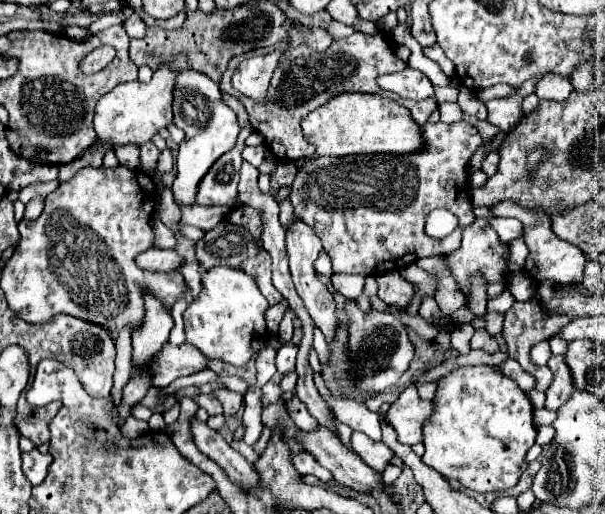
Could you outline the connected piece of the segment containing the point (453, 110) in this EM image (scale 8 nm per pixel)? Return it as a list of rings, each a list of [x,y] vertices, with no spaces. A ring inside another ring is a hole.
[[[441,103],[439,105],[439,113],[441,113],[441,121],[443,123],[457,123],[463,121],[463,111],[457,103]]]

